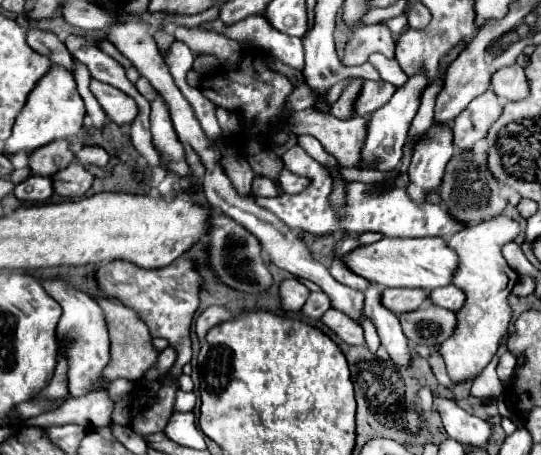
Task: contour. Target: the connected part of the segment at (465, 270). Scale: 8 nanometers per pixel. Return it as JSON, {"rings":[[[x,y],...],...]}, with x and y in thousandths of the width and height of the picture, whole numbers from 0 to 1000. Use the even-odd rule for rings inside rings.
{"rings":[[[919,475],[900,488],[867,497],[834,523],[826,523],[826,536],[837,554],[848,563],[845,593],[837,602],[834,624],[860,642],[863,659],[852,681],[845,681],[845,716],[837,738],[815,756],[815,782],[826,804],[826,826],[837,835],[837,844],[860,844],[874,840],[893,809],[908,796],[908,787],[919,774],[922,743],[937,730],[941,703],[945,703],[945,677],[937,668],[937,655],[956,624],[956,598],[941,589],[926,558],[926,541],[933,532],[945,532],[959,514],[959,488],[945,484],[937,475]]]}

